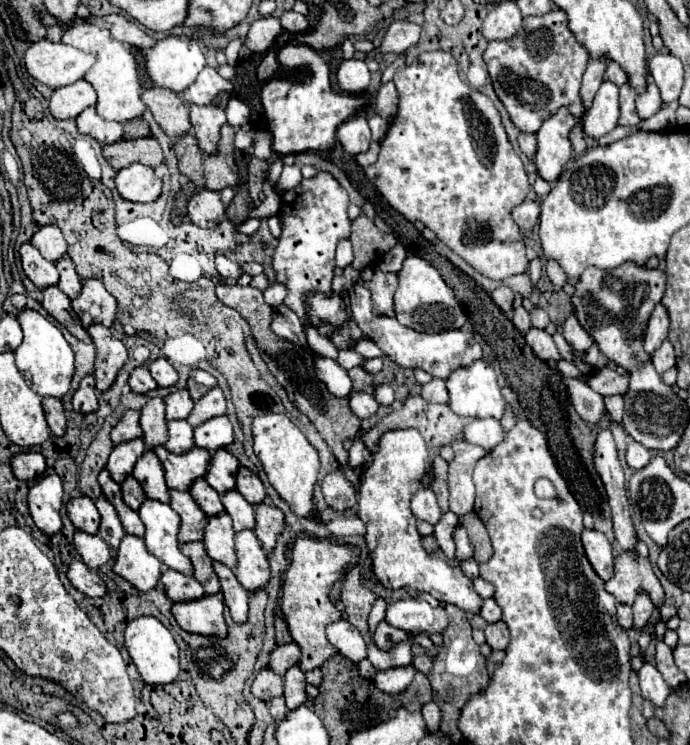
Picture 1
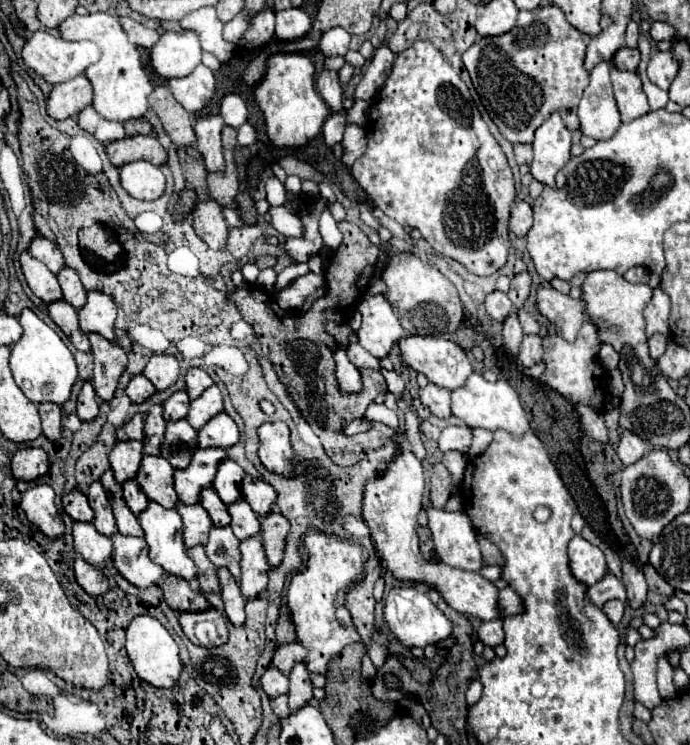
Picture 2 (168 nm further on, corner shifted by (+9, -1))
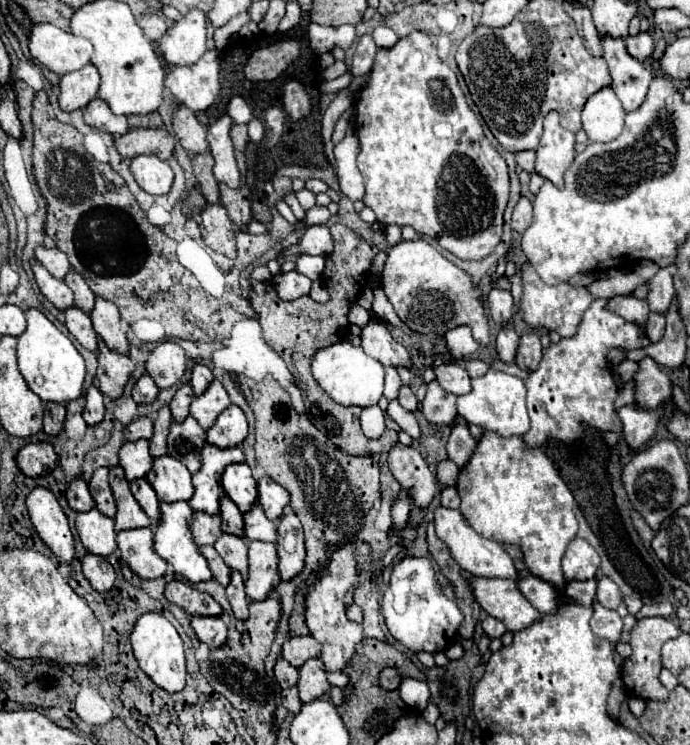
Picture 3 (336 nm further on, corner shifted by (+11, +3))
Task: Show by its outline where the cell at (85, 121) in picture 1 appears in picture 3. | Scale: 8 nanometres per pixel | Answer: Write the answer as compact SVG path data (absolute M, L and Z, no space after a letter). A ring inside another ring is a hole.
M93 99L83 109L83 119L87 125L91 125L103 133L111 133L111 135L123 135L129 129L127 117L113 115L111 109L107 107L107 103L101 99Z

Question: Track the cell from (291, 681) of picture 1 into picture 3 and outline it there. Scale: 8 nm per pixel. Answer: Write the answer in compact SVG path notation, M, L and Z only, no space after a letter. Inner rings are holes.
M309 659L305 665L299 667L299 699L303 703L311 703L317 697L325 695L329 691L329 681L327 681L327 671L319 659Z

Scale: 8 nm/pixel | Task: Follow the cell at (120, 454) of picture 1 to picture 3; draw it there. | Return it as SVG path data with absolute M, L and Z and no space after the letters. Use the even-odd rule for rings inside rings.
M127 441L119 449L119 465L125 471L127 481L145 477L147 471L151 469L153 457L149 455L149 441Z

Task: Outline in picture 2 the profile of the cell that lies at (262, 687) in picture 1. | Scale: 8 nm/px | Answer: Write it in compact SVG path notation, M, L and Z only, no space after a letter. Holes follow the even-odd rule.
M271 665L261 677L261 687L269 697L279 697L289 691L289 677Z

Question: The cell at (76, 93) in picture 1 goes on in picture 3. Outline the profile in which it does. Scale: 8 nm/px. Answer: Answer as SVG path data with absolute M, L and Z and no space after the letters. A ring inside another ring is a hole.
M85 65L79 71L67 73L59 83L59 107L63 111L83 109L99 91L99 73L93 65Z

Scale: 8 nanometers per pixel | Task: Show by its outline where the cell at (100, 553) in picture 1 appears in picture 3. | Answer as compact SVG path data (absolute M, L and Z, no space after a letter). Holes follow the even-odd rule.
M97 509L77 513L75 519L75 527L81 537L81 543L89 553L99 557L107 557L117 549L113 525L115 525L113 519L103 517Z

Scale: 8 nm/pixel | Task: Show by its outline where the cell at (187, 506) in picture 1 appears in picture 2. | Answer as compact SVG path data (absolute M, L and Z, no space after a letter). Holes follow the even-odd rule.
M179 503L177 509L179 509L179 513L183 517L183 525L185 525L183 539L185 539L187 549L195 547L195 545L205 545L209 531L213 529L213 521L211 521L209 513L201 505Z

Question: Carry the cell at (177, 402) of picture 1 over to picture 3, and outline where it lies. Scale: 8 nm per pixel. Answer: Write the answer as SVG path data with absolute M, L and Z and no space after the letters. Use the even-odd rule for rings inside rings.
M183 385L181 389L177 389L177 393L173 395L169 409L173 415L173 421L185 421L185 417L189 415L189 405L193 399L193 391L189 385Z

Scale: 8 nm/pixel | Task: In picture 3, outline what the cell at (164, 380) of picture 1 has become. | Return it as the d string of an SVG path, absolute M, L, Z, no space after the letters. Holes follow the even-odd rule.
M175 341L159 343L147 359L147 373L159 389L175 385L185 373L185 351Z

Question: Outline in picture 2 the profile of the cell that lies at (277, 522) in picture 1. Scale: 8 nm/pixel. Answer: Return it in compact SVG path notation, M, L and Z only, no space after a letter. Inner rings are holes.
M269 513L267 517L263 517L261 525L263 525L261 539L263 539L269 565L279 567L283 559L283 551L285 551L285 539L289 535L291 525L281 513Z

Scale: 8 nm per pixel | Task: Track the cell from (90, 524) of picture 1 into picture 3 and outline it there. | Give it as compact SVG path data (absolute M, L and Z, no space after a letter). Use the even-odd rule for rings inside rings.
M75 479L69 485L65 497L67 497L69 507L75 509L75 511L91 511L95 507L95 501L89 495L89 487L87 487L87 483L83 479Z

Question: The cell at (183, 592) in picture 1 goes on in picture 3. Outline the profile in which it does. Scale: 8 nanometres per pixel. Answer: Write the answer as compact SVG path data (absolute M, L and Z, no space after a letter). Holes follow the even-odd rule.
M169 581L165 587L165 597L183 607L189 615L221 615L221 605L207 593L197 591L195 587L183 583L183 581Z

